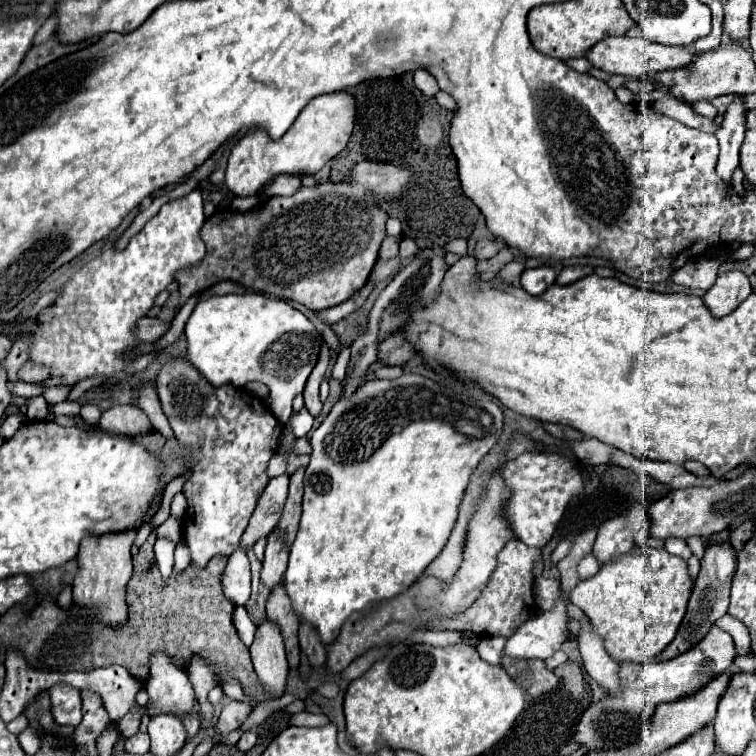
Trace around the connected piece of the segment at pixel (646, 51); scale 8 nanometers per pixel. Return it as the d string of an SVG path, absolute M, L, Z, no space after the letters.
M627 35L623 37L605 37L599 41L589 53L587 59L593 67L607 71L611 75L627 75L627 77L641 77L647 73L659 73L665 69L677 69L689 65L693 61L693 55L687 51L687 47L661 47L659 43L649 43L645 37L631 39Z

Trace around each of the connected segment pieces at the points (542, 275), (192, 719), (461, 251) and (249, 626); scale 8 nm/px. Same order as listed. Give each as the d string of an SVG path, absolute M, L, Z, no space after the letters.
M549 265L525 269L521 275L521 287L529 295L543 295L555 283L555 269Z
M197 711L185 715L183 725L185 725L185 731L187 731L187 739L193 739L193 737L199 733L199 725L201 725L201 723L199 723L199 715L197 715Z
M451 239L445 245L447 253L457 253L457 255L467 255L467 239Z
M235 607L235 615L233 615L233 621L235 621L235 629L239 633L239 639L245 647L251 647L253 639L255 639L255 623L249 619L245 607Z

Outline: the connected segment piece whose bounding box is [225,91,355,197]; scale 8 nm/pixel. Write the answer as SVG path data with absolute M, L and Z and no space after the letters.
M349 93L319 95L309 101L281 141L267 139L265 131L253 131L239 139L227 161L225 185L235 197L251 197L261 193L279 175L315 175L329 159L347 147L353 125L355 101Z

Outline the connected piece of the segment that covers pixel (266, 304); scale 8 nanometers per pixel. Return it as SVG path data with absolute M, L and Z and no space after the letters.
M261 293L213 295L199 301L185 325L185 335L185 359L213 387L233 385L239 389L247 381L265 383L271 391L271 411L281 423L287 423L293 399L303 393L321 345L321 335L301 311Z

